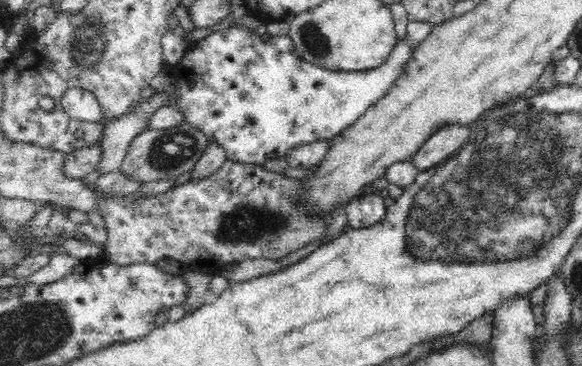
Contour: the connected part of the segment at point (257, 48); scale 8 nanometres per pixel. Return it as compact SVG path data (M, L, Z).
M235 25L222 31L215 31L204 39L196 41L189 47L183 60L170 67L173 84L167 88L167 92L155 92L150 101L142 99L139 106L135 106L129 114L123 114L115 120L104 118L100 104L92 92L77 87L69 89L62 98L65 112L82 121L105 125L103 138L99 140L103 149L103 158L97 166L100 176L121 169L131 141L142 133L146 126L149 127L148 118L163 105L177 106L189 125L203 131L210 141L216 142L225 149L227 159L243 164L263 166L269 160L282 159L290 150L303 144L321 139L333 139L391 90L395 80L403 75L414 50L407 36L403 40L398 40L385 62L373 70L329 71L300 58L288 35L258 36L255 35L254 30Z

